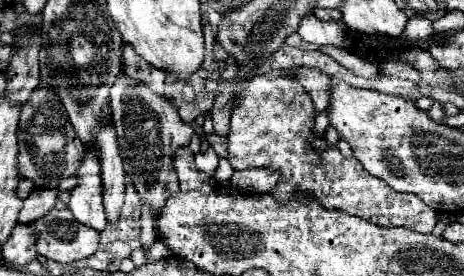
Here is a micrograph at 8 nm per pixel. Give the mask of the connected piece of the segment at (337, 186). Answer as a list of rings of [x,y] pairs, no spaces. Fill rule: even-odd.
[[[270,71],[260,77],[242,79],[236,83],[236,95],[234,95],[234,107],[230,117],[230,131],[228,131],[228,161],[234,171],[243,171],[256,167],[270,167],[278,169],[282,173],[282,181],[274,187],[274,195],[278,201],[290,199],[294,195],[294,189],[302,189],[312,193],[322,201],[328,209],[342,209],[350,215],[358,215],[362,219],[368,219],[376,225],[384,227],[406,227],[418,233],[432,233],[432,227],[438,221],[438,213],[434,209],[428,209],[414,193],[396,193],[386,185],[386,181],[366,173],[362,163],[354,157],[342,157],[338,147],[328,145],[324,137],[318,137],[314,133],[314,105],[310,95],[304,91],[302,85],[292,83],[288,77],[282,77],[282,71]]]

